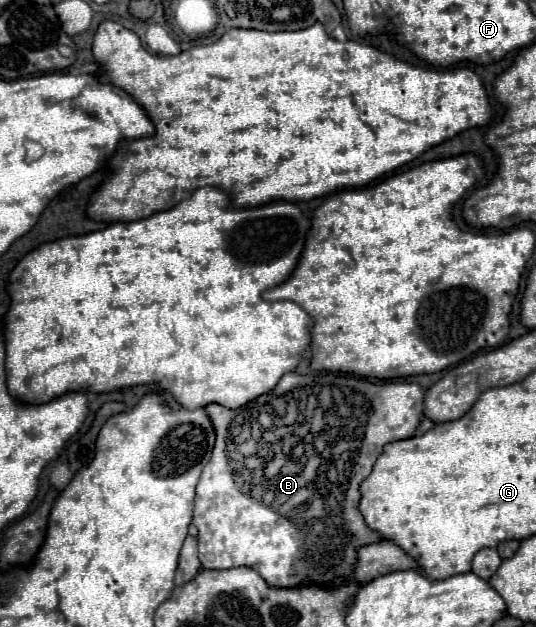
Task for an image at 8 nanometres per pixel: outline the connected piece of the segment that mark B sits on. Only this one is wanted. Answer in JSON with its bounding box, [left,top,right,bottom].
[192,373,424,589]

